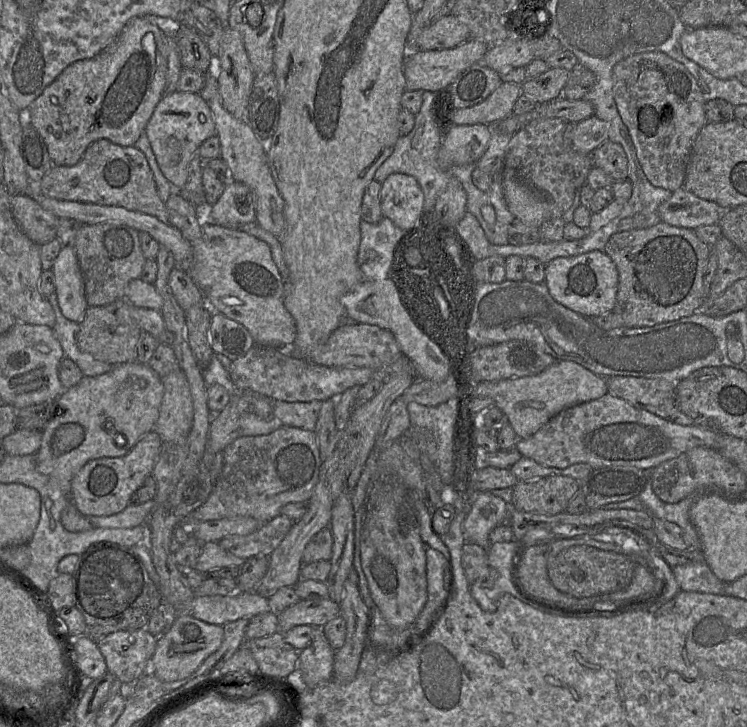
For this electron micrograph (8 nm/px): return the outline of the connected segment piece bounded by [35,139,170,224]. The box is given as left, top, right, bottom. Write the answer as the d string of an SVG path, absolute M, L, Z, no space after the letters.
M99 139L91 143L80 161L73 166L53 165L38 184L38 190L58 200L77 201L107 206L118 206L155 216L160 221L169 223L169 215L165 203L159 197L153 172L145 155L135 146L120 146L107 139Z

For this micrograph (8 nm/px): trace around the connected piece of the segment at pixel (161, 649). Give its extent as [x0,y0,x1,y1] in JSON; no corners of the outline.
[150,614,223,682]

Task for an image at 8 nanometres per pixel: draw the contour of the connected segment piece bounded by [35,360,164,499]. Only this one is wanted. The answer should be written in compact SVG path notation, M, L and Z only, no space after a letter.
M130 361L115 365L98 376L83 376L78 384L67 389L56 399L57 412L42 429L40 448L35 453L37 470L54 478L71 499L71 481L90 460L126 455L148 432L154 429L164 394L162 378L147 364Z

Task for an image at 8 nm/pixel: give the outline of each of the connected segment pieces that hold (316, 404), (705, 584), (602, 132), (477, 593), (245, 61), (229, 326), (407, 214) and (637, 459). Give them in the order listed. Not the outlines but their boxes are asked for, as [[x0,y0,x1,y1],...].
[[273,400,322,431],[672,564,727,595],[572,116,609,155],[470,540,531,611],[213,27,255,123],[209,312,255,361],[380,173,424,232],[515,393,724,469]]

